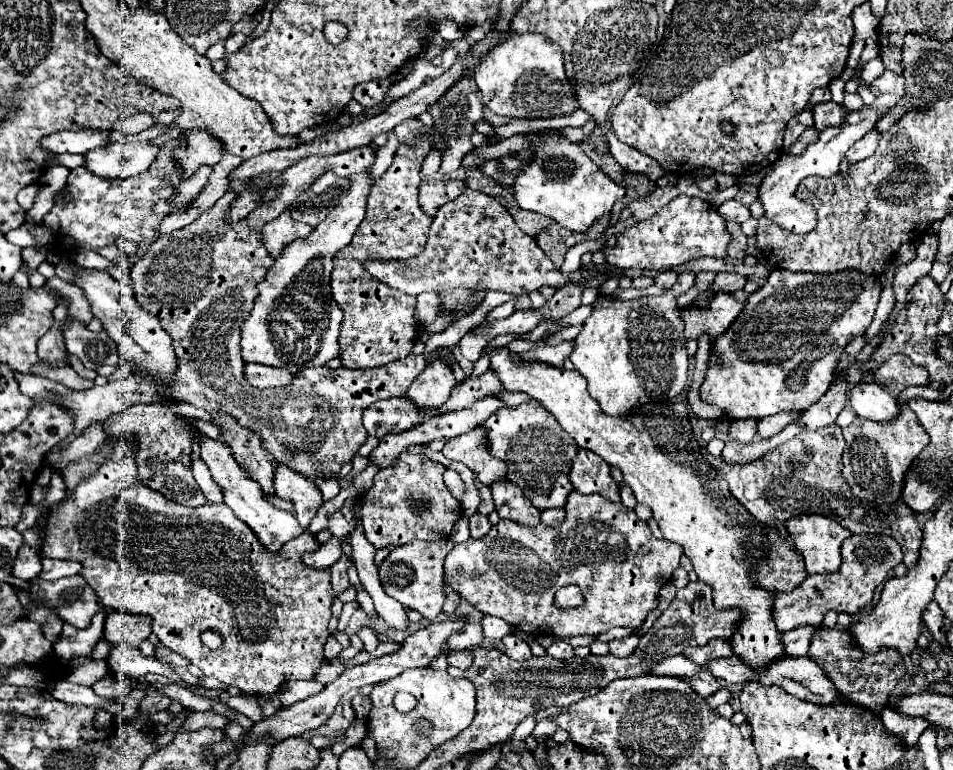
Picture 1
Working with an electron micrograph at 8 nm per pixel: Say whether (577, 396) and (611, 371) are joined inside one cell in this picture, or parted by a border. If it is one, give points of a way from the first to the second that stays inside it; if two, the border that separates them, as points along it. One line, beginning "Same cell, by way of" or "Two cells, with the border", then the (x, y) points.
Two cells, with the border (576, 371), (581, 376), (584, 376), (584, 379), (587, 379), (589, 394), (597, 400), (605, 414), (614, 417), (629, 417), (641, 406), (657, 401)

